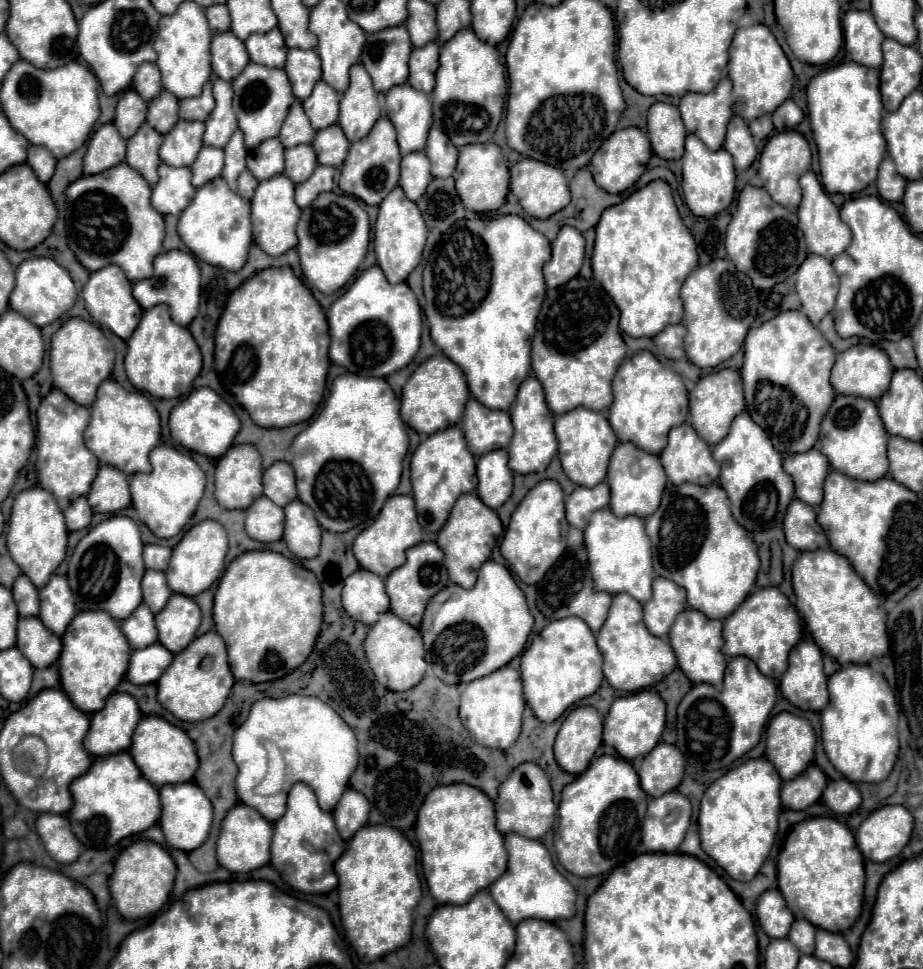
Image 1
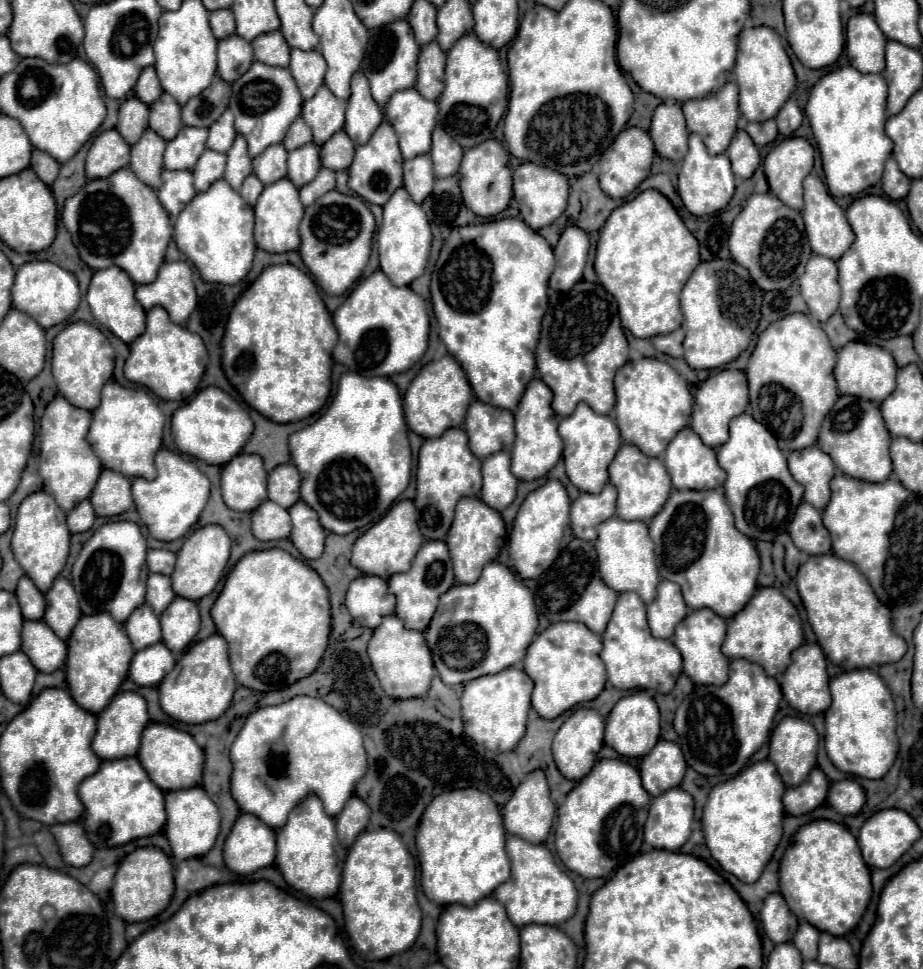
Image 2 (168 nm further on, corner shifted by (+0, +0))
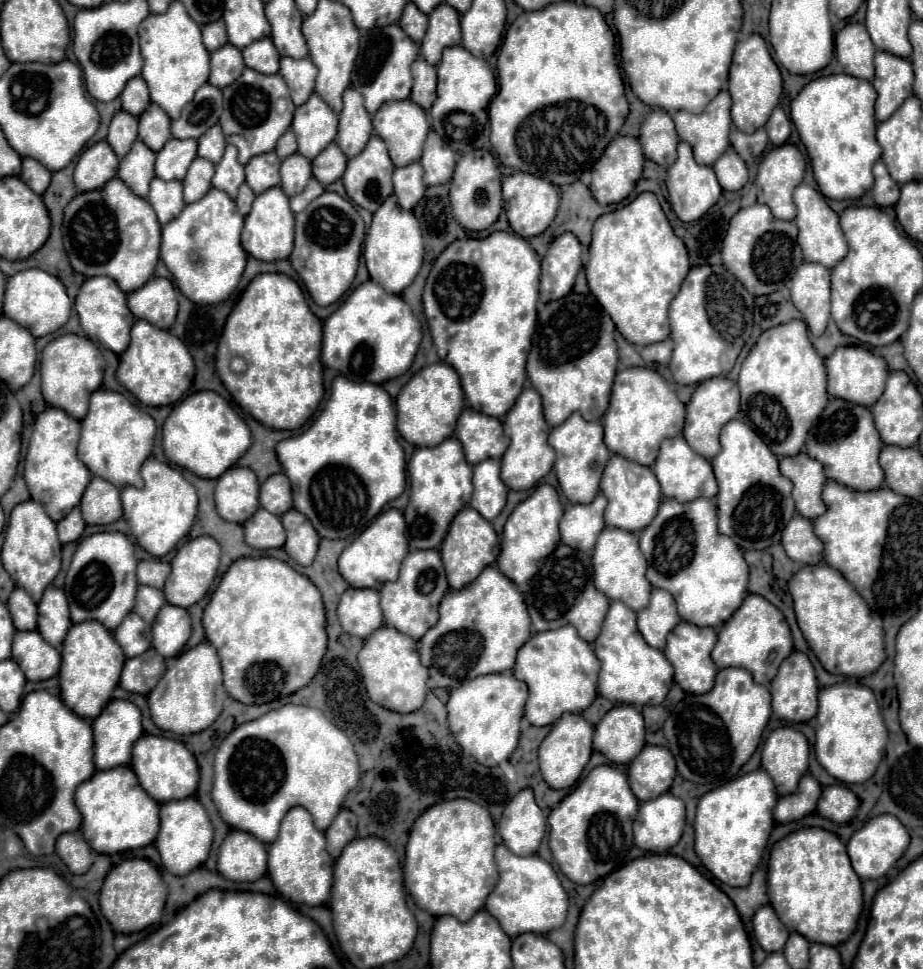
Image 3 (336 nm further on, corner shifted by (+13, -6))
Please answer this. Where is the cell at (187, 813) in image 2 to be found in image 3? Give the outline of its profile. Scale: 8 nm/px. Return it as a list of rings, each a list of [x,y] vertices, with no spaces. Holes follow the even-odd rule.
[[[197,798],[165,802],[161,804],[159,816],[161,816],[161,830],[155,840],[155,846],[159,850],[163,869],[175,876],[183,876],[201,868],[213,844],[213,826],[201,802]]]

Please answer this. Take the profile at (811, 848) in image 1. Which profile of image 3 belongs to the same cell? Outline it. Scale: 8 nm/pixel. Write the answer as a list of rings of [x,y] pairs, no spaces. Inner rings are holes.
[[[803,828],[775,842],[775,846],[771,848],[771,858],[769,858],[767,888],[769,888],[771,906],[779,914],[779,920],[787,928],[803,934],[809,942],[823,942],[827,946],[837,946],[849,940],[849,936],[853,934],[857,926],[857,918],[863,910],[861,880],[851,870],[847,848],[833,832],[827,832],[823,828]]]

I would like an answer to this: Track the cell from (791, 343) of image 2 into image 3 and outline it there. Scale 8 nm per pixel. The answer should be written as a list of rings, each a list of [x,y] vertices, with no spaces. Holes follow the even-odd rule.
[[[791,320],[765,330],[739,372],[741,412],[773,454],[795,456],[805,444],[807,432],[827,406],[825,362],[813,348],[803,320]]]

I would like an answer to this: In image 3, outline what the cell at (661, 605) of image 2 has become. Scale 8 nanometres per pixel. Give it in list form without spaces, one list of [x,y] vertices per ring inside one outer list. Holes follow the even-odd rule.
[[[655,588],[651,594],[651,602],[647,608],[637,612],[637,626],[639,632],[643,634],[645,642],[657,650],[663,650],[663,642],[667,634],[681,622],[677,610],[675,610],[675,600],[667,590]]]

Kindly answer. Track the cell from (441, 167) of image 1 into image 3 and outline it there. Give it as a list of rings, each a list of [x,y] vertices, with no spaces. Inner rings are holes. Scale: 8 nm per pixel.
[[[431,130],[421,156],[421,164],[425,168],[425,176],[423,176],[425,184],[427,186],[447,184],[455,170],[455,162],[457,162],[457,154],[447,146],[447,142],[443,142],[443,138],[439,138],[439,134]]]

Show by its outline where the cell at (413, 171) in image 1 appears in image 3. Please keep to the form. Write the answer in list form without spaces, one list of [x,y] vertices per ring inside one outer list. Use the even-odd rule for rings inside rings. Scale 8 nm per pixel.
[[[413,162],[411,166],[395,168],[393,184],[395,184],[395,196],[399,200],[399,206],[403,210],[413,210],[419,198],[423,198],[425,194],[423,166],[419,166],[419,162]]]

